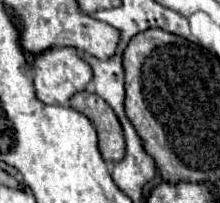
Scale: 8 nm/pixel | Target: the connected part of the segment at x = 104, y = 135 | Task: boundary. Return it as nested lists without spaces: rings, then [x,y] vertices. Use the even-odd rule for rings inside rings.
[[[81,91],[73,95],[71,107],[83,113],[95,125],[103,159],[115,163],[121,161],[121,157],[125,157],[125,137],[121,133],[121,123],[117,121],[117,115],[113,113],[113,109],[109,109],[109,103],[95,93]]]

